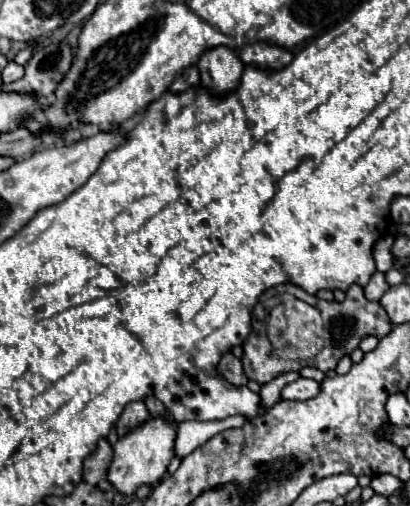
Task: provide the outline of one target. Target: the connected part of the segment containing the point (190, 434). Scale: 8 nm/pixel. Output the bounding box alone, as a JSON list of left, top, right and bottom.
[174,416,248,458]

